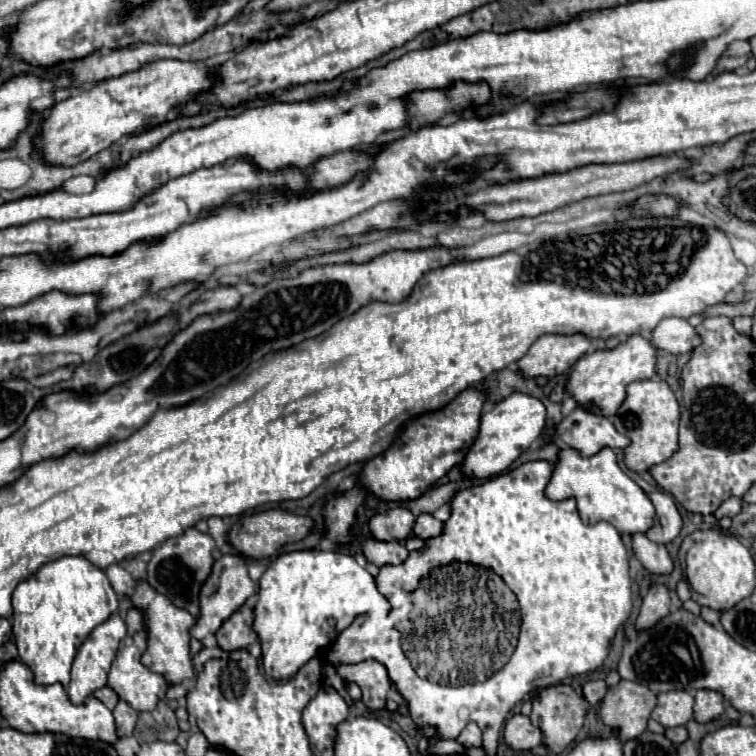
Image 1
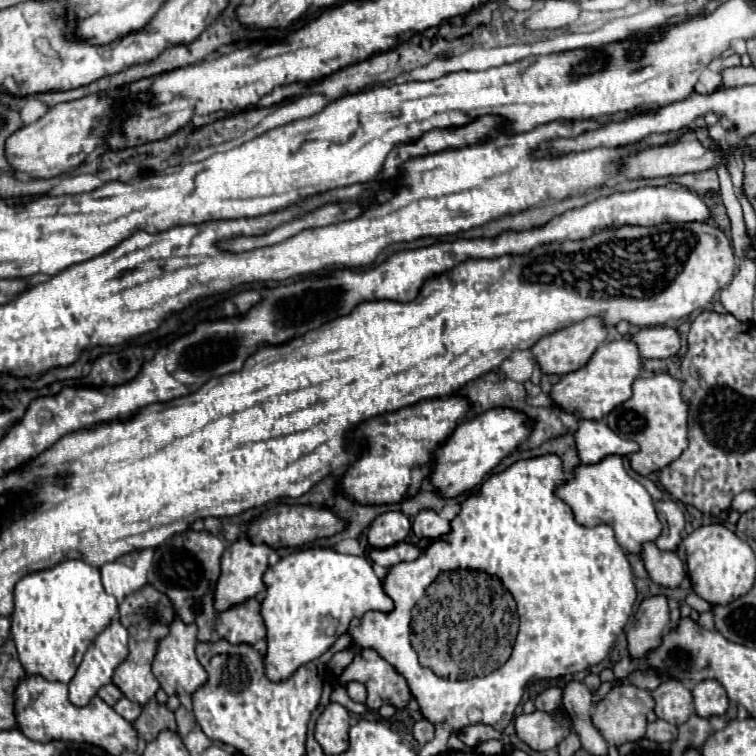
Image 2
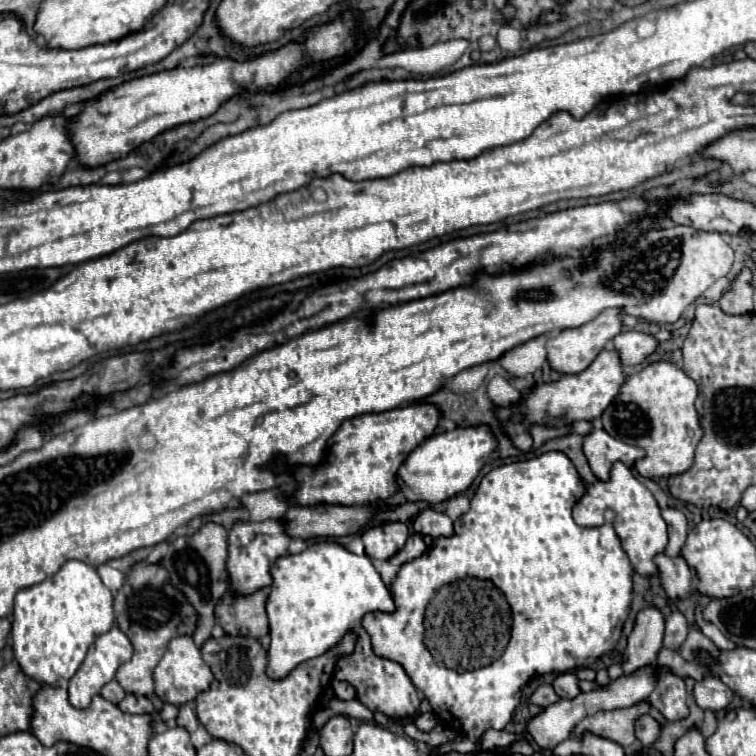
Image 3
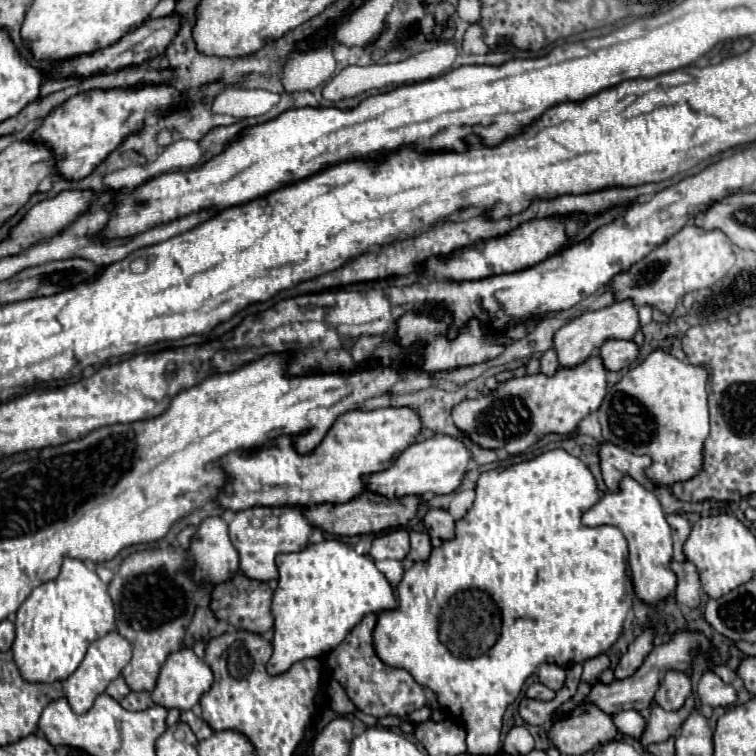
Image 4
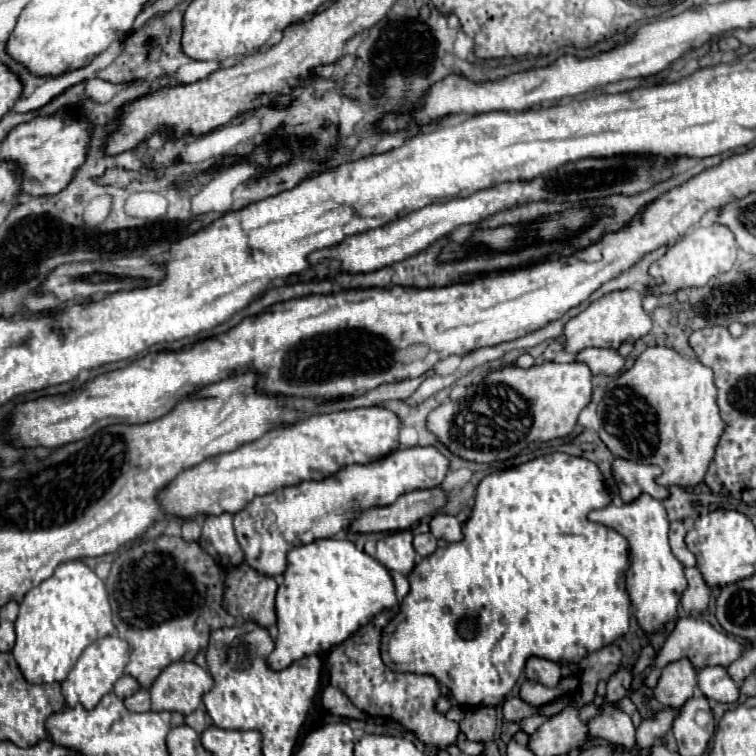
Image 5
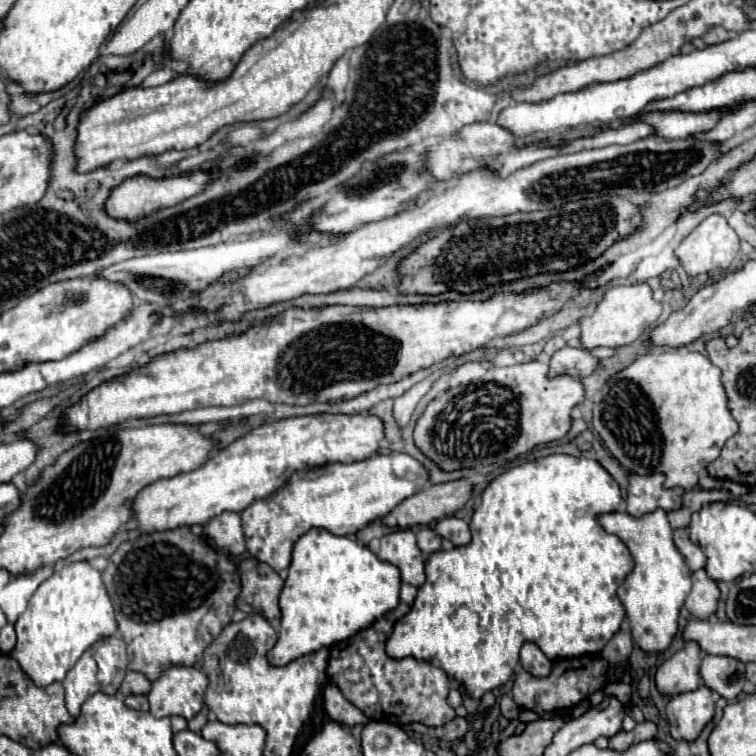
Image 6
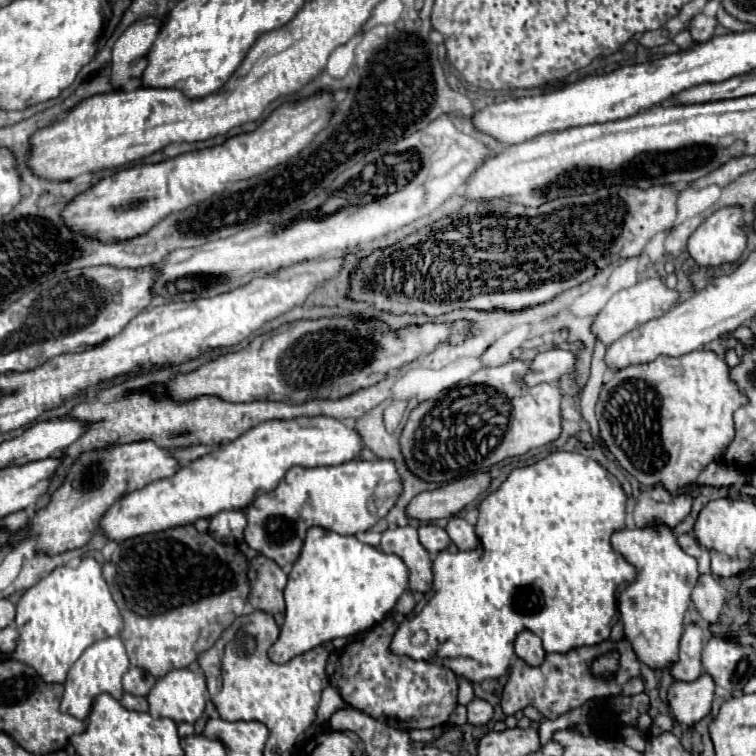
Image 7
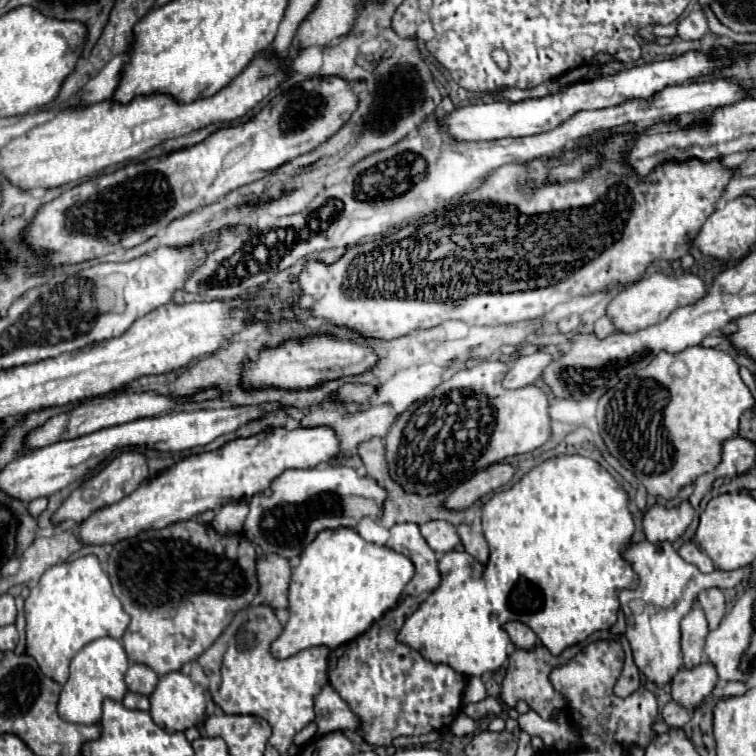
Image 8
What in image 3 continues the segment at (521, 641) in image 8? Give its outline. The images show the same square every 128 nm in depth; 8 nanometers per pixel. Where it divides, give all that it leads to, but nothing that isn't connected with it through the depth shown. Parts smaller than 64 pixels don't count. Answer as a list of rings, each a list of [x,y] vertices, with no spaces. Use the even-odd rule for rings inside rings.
[[[560,674],[556,680],[554,680],[554,690],[560,698],[576,698],[582,690],[578,686],[578,678],[574,674]]]

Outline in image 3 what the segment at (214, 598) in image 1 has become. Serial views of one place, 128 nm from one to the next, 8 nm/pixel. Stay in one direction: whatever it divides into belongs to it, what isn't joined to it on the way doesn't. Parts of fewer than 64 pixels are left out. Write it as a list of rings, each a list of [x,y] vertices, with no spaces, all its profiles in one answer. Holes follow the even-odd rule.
[[[280,520],[264,522],[238,522],[228,532],[228,574],[230,574],[230,592],[256,592],[272,584],[270,564],[284,556],[292,538],[284,532]]]

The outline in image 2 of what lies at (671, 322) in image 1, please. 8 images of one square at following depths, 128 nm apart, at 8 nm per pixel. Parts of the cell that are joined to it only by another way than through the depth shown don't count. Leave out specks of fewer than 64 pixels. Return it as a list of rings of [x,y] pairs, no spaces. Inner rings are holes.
[[[674,326],[642,328],[632,336],[644,358],[670,358],[676,356],[682,346],[682,334]]]

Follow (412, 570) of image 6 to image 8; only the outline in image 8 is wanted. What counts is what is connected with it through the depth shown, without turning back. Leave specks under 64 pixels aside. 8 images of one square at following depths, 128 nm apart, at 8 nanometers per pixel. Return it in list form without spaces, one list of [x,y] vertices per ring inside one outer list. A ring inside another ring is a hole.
[[[418,524],[392,526],[386,546],[408,556],[416,568],[414,578],[404,588],[404,594],[416,598],[424,592],[432,592],[440,584],[440,572],[436,568],[436,562],[438,562],[436,554],[430,550],[426,540],[422,538]]]

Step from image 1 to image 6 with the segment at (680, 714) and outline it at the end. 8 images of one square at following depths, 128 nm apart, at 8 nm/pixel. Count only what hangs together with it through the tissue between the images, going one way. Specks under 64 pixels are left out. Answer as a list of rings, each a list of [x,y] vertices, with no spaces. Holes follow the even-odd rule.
[[[688,642],[680,654],[676,652],[656,670],[656,688],[662,696],[672,698],[684,692],[692,692],[702,686],[698,674],[702,662],[702,650],[696,642]]]

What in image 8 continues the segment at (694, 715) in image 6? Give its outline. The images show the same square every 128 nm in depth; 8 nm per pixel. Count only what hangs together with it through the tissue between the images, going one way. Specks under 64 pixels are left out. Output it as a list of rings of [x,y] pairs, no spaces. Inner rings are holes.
[[[708,662],[698,664],[692,670],[680,668],[680,672],[672,678],[672,700],[688,710],[698,708],[712,694],[716,682],[716,670]]]

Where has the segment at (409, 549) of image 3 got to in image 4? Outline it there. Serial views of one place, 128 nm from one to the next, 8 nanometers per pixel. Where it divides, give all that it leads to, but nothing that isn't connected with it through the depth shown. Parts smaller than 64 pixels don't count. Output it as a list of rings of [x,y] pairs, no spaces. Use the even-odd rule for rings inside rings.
[[[410,532],[410,552],[406,556],[406,562],[418,562],[418,560],[428,560],[432,544],[430,544],[430,536],[426,532]]]

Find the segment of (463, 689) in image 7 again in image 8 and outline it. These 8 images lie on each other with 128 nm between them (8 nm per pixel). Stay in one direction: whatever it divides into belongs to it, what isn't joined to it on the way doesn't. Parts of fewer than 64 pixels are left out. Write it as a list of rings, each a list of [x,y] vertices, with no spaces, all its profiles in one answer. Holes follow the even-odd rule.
[[[468,678],[466,682],[466,690],[464,690],[464,702],[480,702],[484,700],[484,684],[480,682],[480,678]]]

